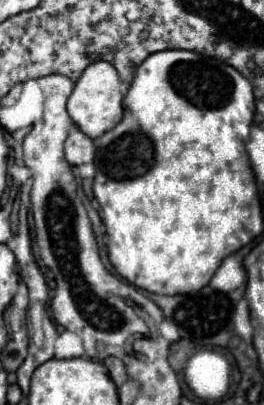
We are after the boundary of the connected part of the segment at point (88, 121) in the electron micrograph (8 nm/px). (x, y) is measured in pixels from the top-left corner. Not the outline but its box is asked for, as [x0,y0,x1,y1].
[68,60,122,140]

